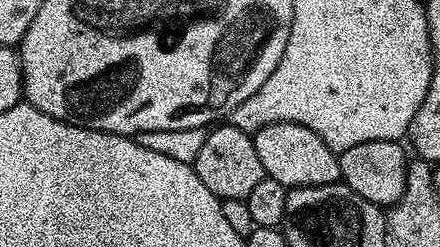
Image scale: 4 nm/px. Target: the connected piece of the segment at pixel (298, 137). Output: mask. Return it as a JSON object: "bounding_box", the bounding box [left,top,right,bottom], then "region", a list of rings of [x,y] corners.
{"bounding_box":[253,123,340,189],"region":[[[270,123],[254,132],[253,138],[264,176],[283,187],[294,189],[340,182],[338,154],[331,151],[313,129],[305,129],[305,125],[300,123]]]}

